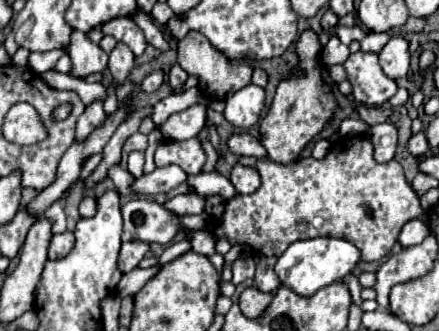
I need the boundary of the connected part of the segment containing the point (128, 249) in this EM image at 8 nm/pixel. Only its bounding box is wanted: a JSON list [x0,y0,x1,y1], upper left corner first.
[120,241,150,273]

